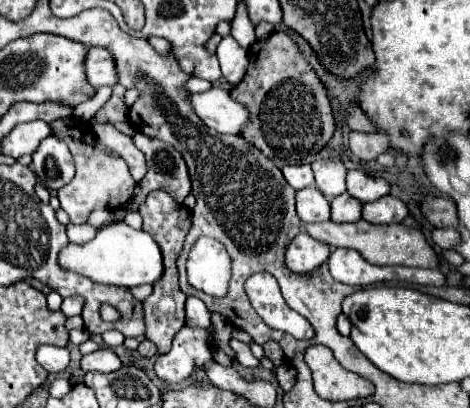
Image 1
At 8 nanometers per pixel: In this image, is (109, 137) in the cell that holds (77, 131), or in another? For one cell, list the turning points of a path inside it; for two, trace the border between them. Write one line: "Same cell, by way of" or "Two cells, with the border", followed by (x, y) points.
Two cells, with the border (92, 125), (92, 131), (94, 132), (95, 138), (97, 139), (98, 145), (104, 149)

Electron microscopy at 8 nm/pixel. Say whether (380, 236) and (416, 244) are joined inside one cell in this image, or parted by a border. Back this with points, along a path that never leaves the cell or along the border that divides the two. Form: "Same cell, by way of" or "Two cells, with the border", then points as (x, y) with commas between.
Same cell, by way of (413, 246)

